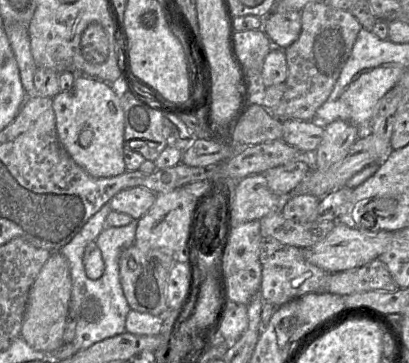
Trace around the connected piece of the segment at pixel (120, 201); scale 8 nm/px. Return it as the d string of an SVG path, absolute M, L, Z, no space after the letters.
M143 187L127 188L117 193L110 201L111 209L140 219L153 206L156 194Z

